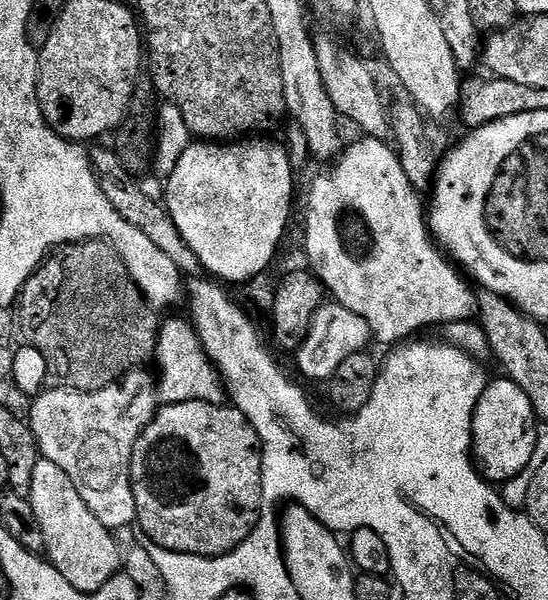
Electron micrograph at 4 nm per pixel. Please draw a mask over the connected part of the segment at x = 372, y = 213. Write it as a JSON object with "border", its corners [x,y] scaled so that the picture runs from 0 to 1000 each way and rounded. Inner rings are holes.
{"border":[[[662,233],[664,237],[650,237],[633,243],[619,255],[615,267],[600,293],[588,293],[577,298],[562,323],[558,337],[558,360],[555,363],[555,413],[558,417],[560,442],[571,457],[586,468],[593,485],[608,497],[608,502],[619,505],[620,510],[631,513],[639,520],[657,523],[672,537],[672,543],[679,550],[679,563],[693,570],[715,570],[714,573],[730,573],[739,567],[750,565],[765,550],[774,550],[779,543],[803,543],[821,537],[852,537],[870,522],[872,503],[852,477],[847,473],[849,465],[836,455],[834,445],[799,415],[797,405],[792,402],[777,368],[776,345],[766,345],[761,318],[741,297],[741,288],[728,270],[726,255],[714,243],[704,243],[704,237],[697,233]],[[635,353],[651,353],[651,357],[668,370],[675,397],[681,403],[675,417],[659,432],[650,422],[631,417],[631,407],[624,400],[624,363]]]}

